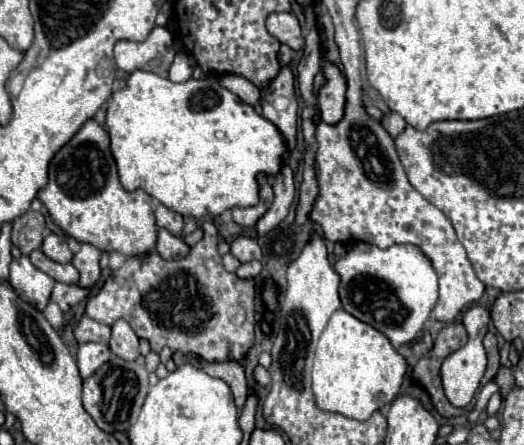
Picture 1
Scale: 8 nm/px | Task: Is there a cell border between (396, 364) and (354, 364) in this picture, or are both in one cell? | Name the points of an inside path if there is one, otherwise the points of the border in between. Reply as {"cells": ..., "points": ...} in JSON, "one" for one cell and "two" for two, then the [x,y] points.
{"cells":"one","points":[[375,374]]}

